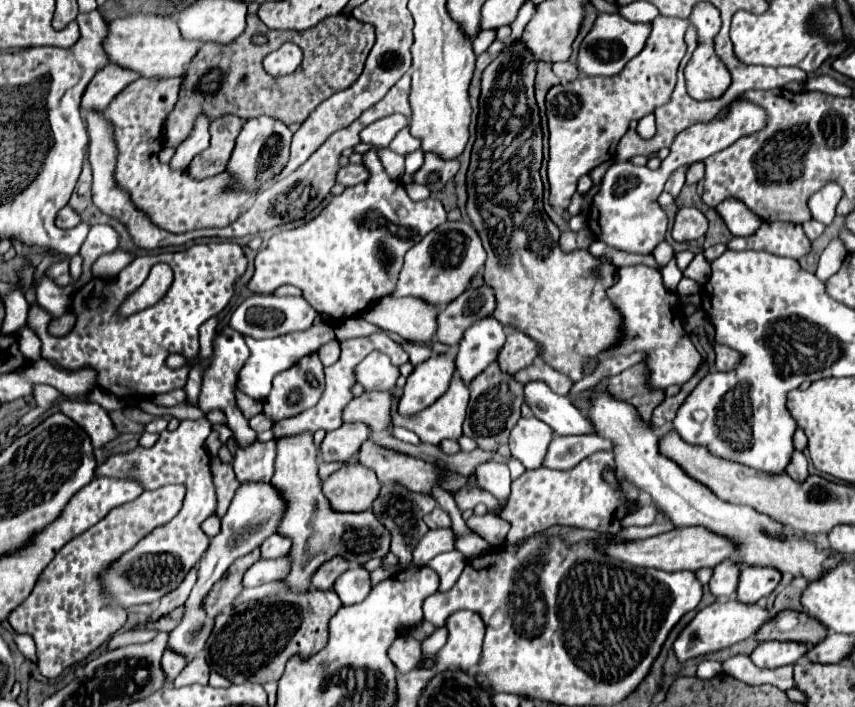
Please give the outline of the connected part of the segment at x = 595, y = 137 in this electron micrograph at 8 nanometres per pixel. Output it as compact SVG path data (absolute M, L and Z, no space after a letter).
M656 16L652 32L640 56L632 58L624 70L610 78L576 78L568 84L552 86L548 102L548 128L550 128L550 204L564 208L576 192L580 176L592 172L602 162L616 154L620 138L626 134L632 120L652 114L656 108L670 102L676 86L676 72L686 54L684 32L688 20Z

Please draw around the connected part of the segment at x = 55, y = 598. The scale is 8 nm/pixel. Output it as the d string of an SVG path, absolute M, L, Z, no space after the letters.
M172 484L172 486L152 490L152 492L146 490L136 500L112 508L98 524L94 524L86 532L78 534L61 548L42 572L42 578L36 582L32 594L16 610L12 610L12 614L8 616L10 626L16 632L30 634L36 642L36 658L38 658L38 668L40 668L42 676L46 676L46 678L60 676L64 668L72 666L74 662L82 662L92 650L96 650L114 632L118 632L124 626L126 610L120 608L118 604L112 604L112 600L104 600L104 596L100 592L98 576L108 564L112 564L112 560L116 560L116 556L120 556L124 550L134 548L136 542L140 542L154 528L170 522L180 512L182 502L184 502L184 494L186 494L186 486Z

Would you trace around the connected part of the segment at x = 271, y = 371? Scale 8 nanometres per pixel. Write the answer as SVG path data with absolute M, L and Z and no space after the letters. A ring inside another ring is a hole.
M328 322L324 324L314 324L312 328L302 332L294 332L294 334L284 334L278 338L266 338L266 340L256 340L250 336L244 336L248 348L250 348L250 358L246 360L244 368L240 370L240 378L238 378L238 390L242 390L244 394L248 394L254 400L266 400L270 386L272 386L272 378L276 376L276 372L282 372L284 368L290 368L292 364L296 364L296 360L300 360L304 354L318 350L324 342L334 338L334 330Z

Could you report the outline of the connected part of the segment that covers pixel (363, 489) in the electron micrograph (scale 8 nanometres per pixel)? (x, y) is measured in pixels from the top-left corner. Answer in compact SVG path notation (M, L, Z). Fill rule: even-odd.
M360 462L344 464L340 470L322 482L322 492L328 496L330 504L340 512L362 512L372 506L380 482L372 470Z

